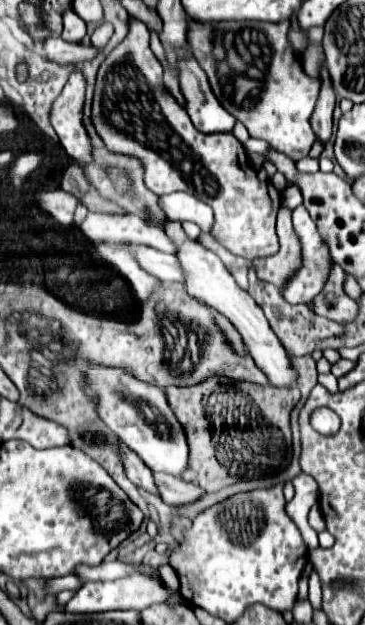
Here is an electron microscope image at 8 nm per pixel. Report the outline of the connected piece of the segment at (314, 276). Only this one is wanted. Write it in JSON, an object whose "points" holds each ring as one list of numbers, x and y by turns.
{"points":[[304,206,294,208,292,220,294,220,294,230,302,242,304,264,288,280,284,288,284,298,290,304,308,304,322,290,332,258,328,246,324,244,324,240,316,230,314,220,310,218,308,210,304,210]]}

